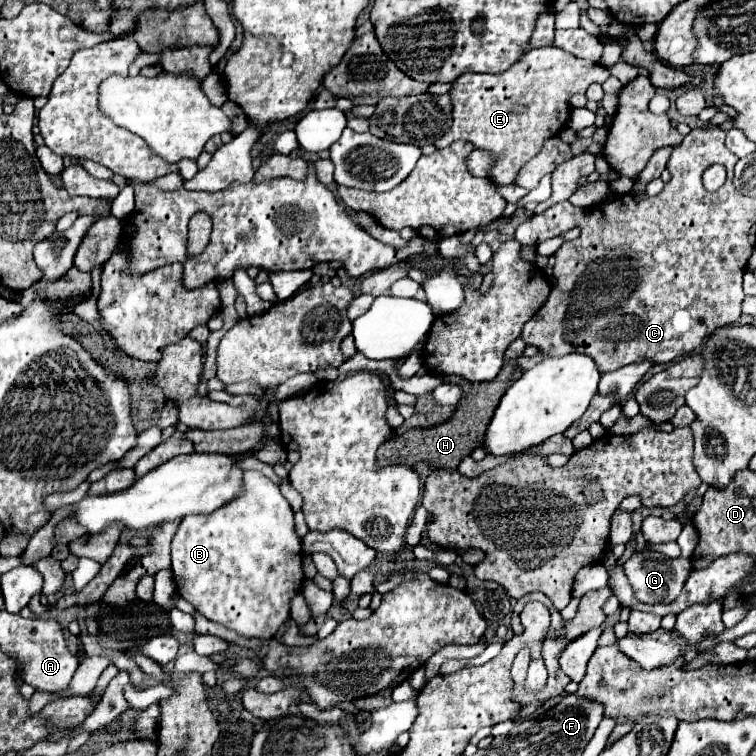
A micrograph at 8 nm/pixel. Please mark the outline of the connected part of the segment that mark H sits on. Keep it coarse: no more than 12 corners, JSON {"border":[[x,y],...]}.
{"border":[[508,359],[490,383],[460,377],[462,401],[444,423],[386,441],[378,465],[426,461],[456,469],[522,375]]}

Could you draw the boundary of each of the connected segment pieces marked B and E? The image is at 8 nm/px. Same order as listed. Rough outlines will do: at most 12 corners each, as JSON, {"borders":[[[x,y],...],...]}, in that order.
{"borders":[[[276,483],[186,515],[178,593],[272,639],[300,593],[302,545]],[[560,47],[530,49],[450,91],[456,139],[510,185],[570,119],[570,97],[610,71]]]}

